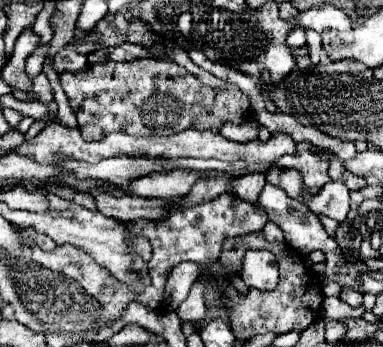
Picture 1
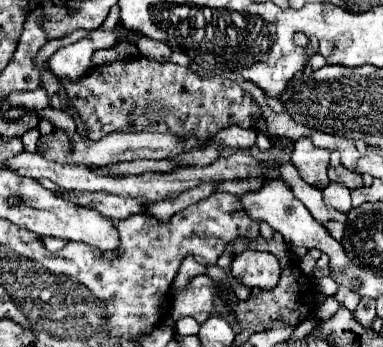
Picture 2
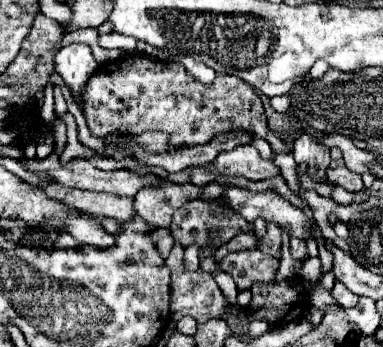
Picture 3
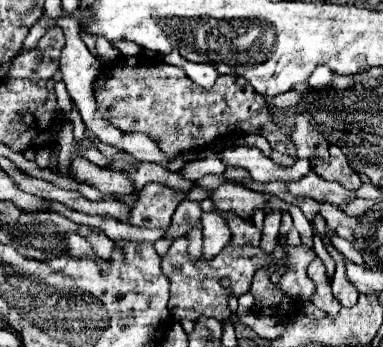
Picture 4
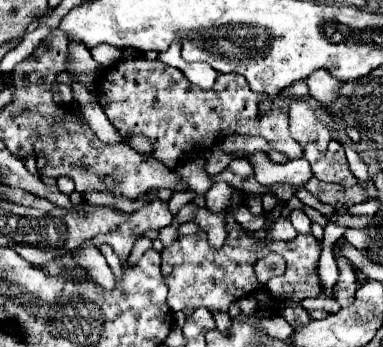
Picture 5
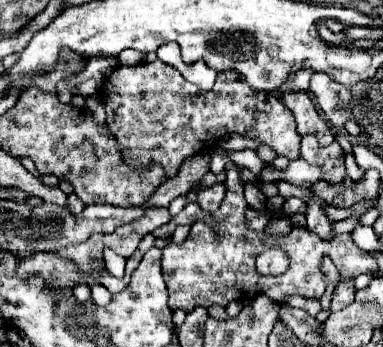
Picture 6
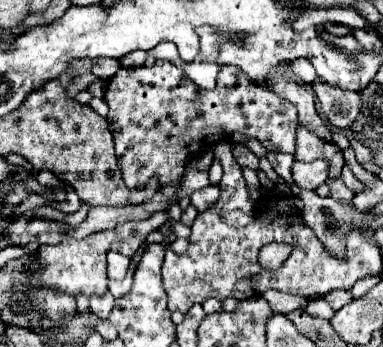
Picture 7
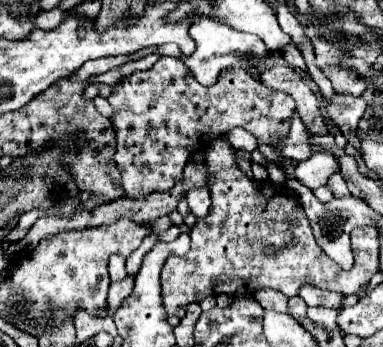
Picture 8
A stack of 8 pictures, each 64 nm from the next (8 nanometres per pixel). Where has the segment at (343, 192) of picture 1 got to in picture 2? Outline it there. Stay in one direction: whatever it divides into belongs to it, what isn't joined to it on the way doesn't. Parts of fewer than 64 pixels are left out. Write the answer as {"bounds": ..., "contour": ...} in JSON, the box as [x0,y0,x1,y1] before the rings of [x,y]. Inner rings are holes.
{"bounds":[322,182,350,212],"contour":[[[330,182],[324,190],[322,190],[322,196],[324,196],[324,202],[330,204],[332,208],[340,210],[340,212],[348,212],[350,210],[350,190],[344,186],[344,184],[336,184],[336,182]]]}

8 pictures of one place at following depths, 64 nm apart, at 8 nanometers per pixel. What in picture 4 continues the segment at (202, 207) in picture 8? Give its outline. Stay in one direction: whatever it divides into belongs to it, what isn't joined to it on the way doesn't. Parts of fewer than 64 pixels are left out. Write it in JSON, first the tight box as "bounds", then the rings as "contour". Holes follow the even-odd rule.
{"bounds":[210,182,268,218],"contour":[[[226,182],[226,184],[218,186],[216,190],[212,190],[210,198],[212,198],[216,210],[222,210],[222,212],[230,210],[230,212],[236,212],[238,216],[250,218],[256,208],[264,208],[268,194],[254,192],[250,188]]]}

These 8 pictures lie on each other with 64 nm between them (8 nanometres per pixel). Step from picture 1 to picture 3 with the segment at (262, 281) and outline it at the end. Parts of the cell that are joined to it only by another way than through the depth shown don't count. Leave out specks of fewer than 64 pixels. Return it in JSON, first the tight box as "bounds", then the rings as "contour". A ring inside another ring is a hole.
{"bounds":[218,250,278,290],"contour":[[[238,250],[228,252],[224,260],[218,262],[218,268],[234,278],[238,290],[248,290],[256,282],[256,278],[258,280],[272,278],[272,274],[278,268],[278,258],[266,256],[258,250]]]}

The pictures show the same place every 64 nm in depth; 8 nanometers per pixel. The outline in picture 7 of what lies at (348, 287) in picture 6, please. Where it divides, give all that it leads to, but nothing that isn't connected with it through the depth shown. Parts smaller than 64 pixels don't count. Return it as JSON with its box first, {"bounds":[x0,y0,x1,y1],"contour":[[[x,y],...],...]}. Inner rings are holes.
{"bounds":[322,290,352,310],"contour":[[[336,290],[336,292],[328,292],[322,296],[324,302],[328,302],[328,306],[332,310],[340,310],[342,306],[350,304],[352,302],[352,294],[350,292],[344,292],[344,290]]]}

